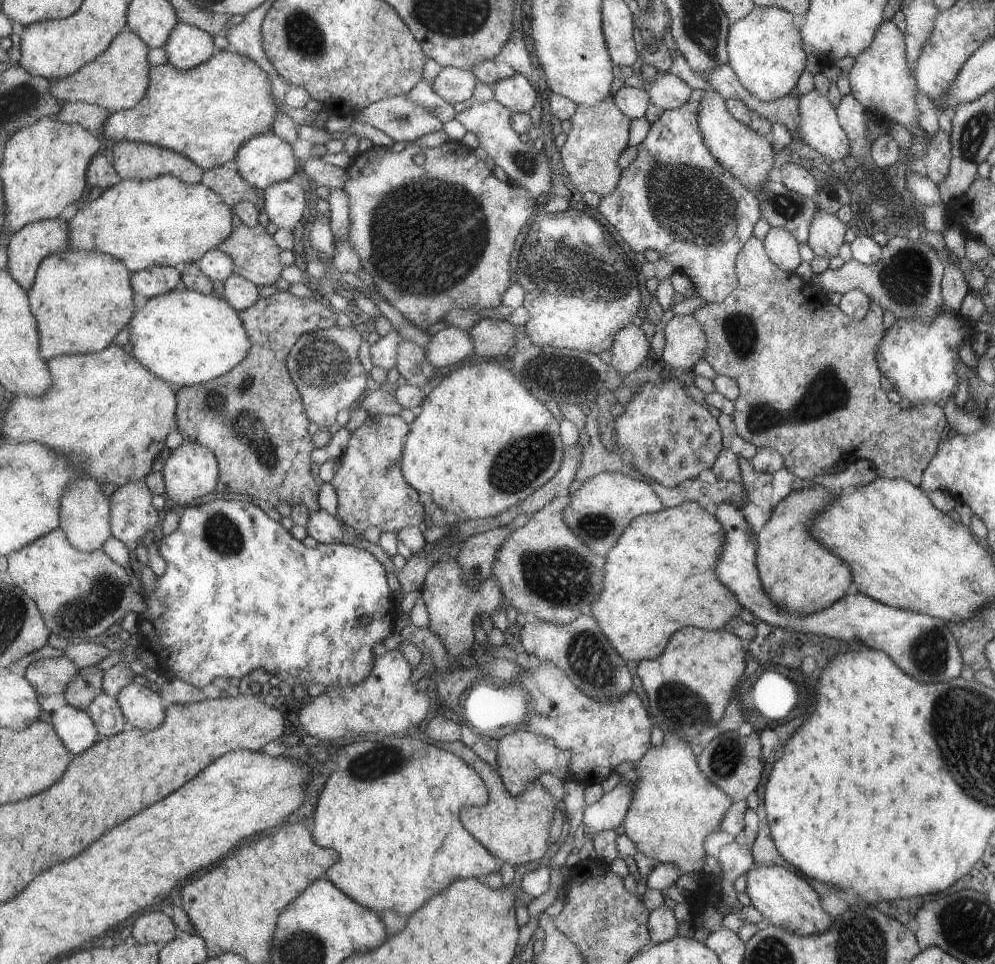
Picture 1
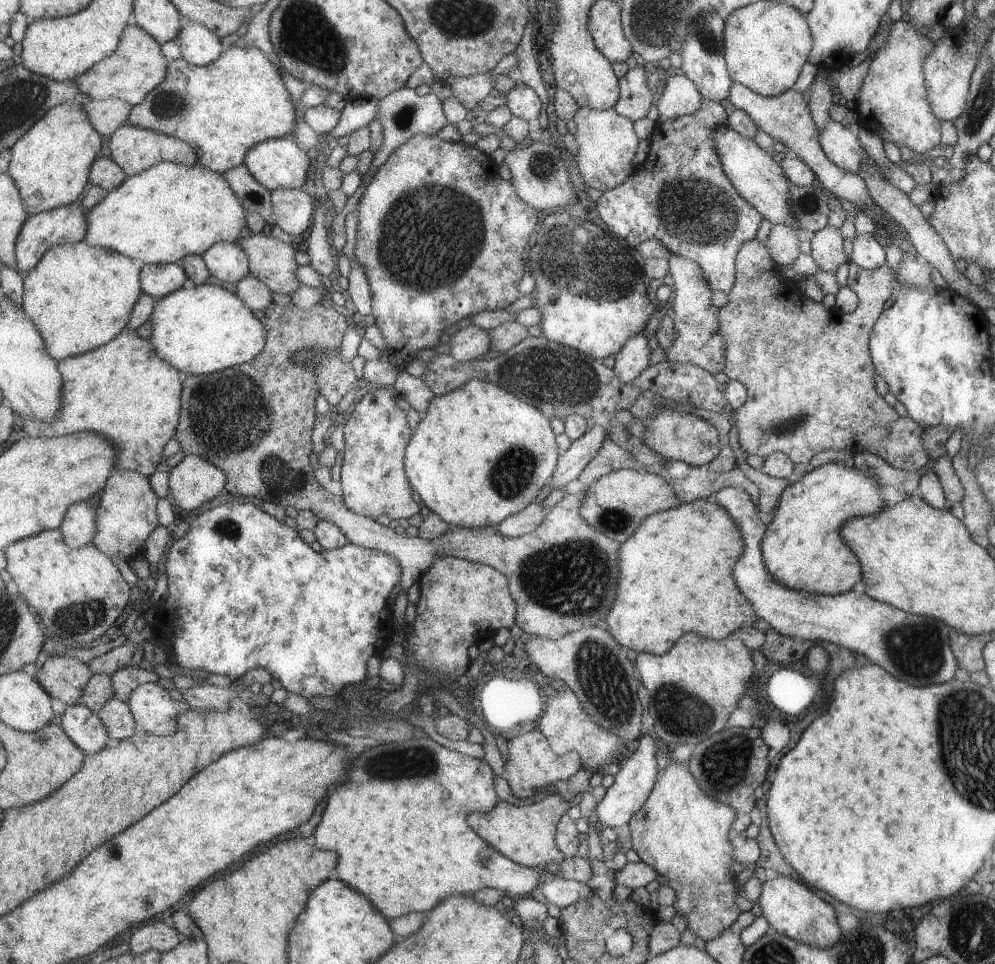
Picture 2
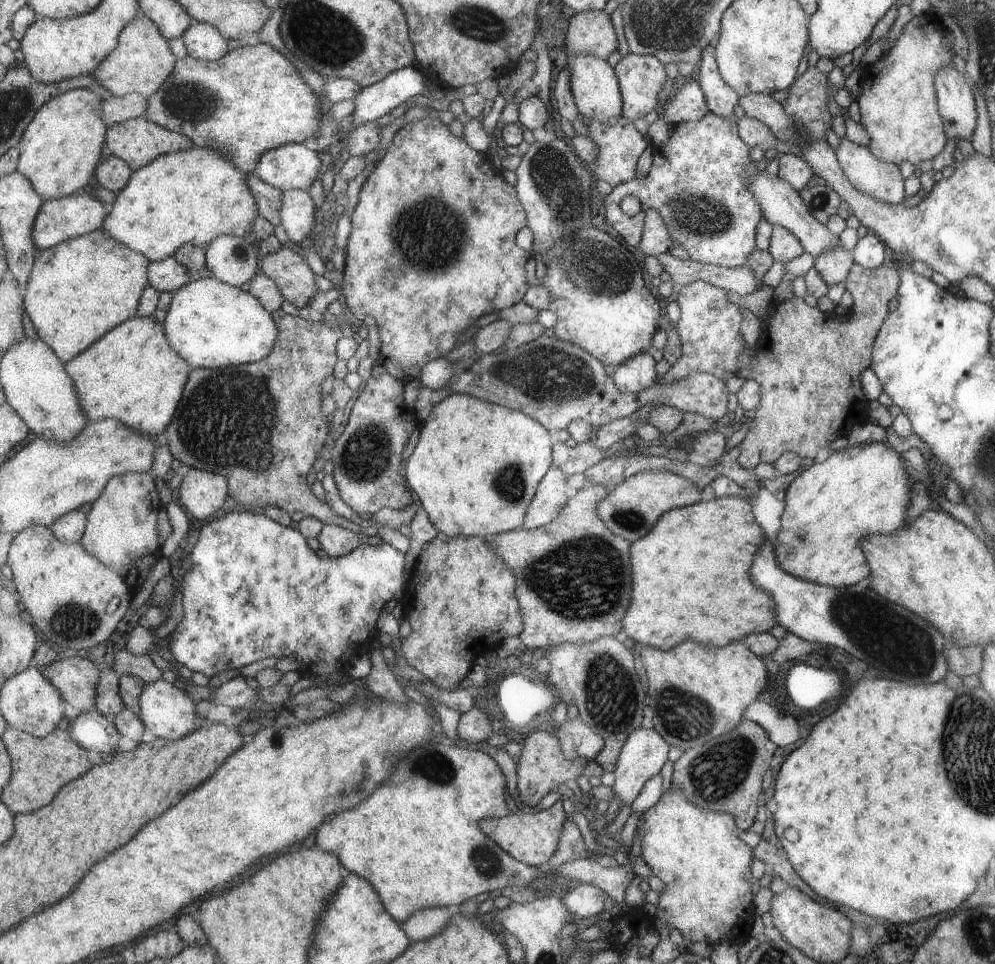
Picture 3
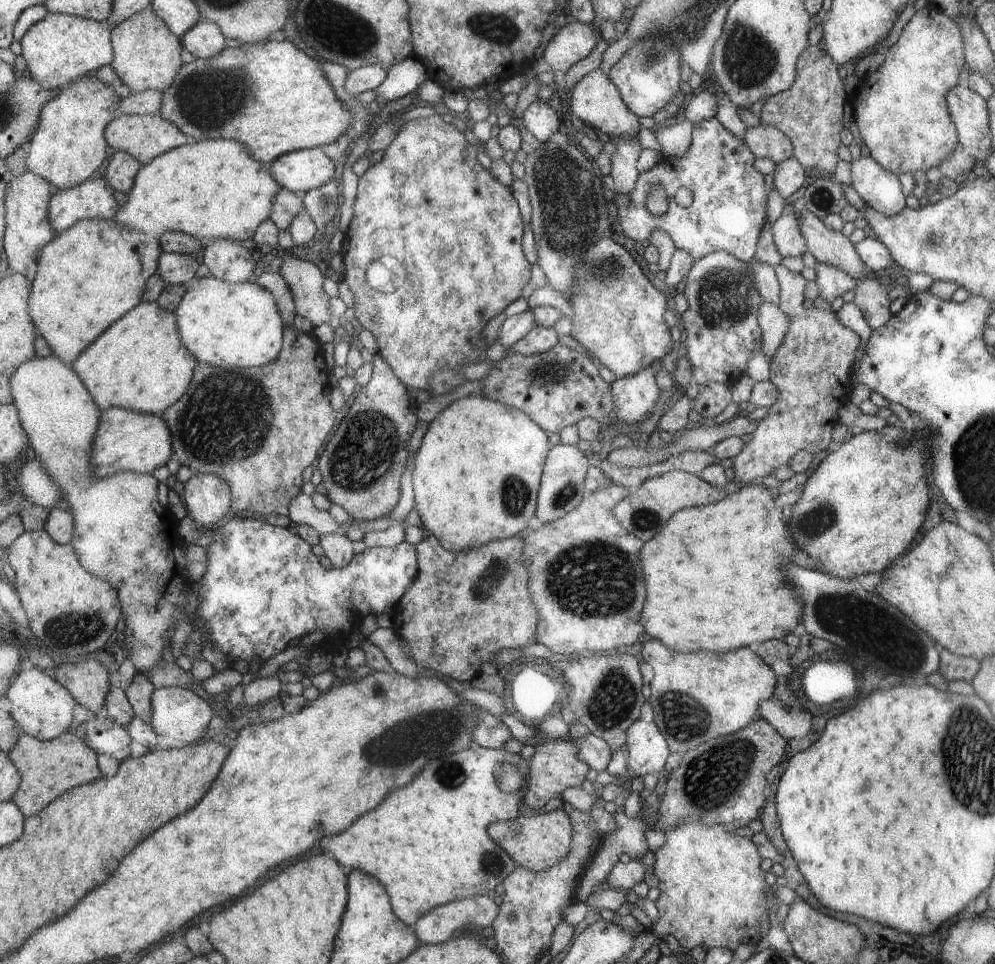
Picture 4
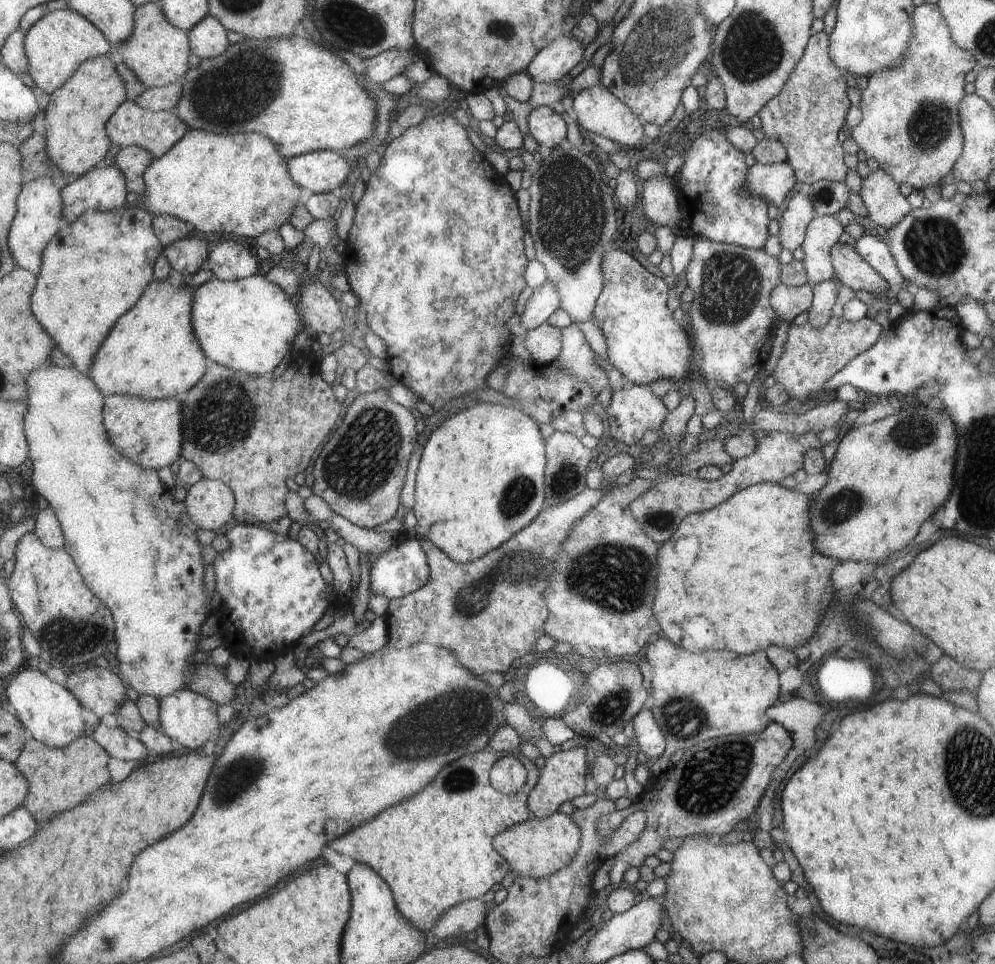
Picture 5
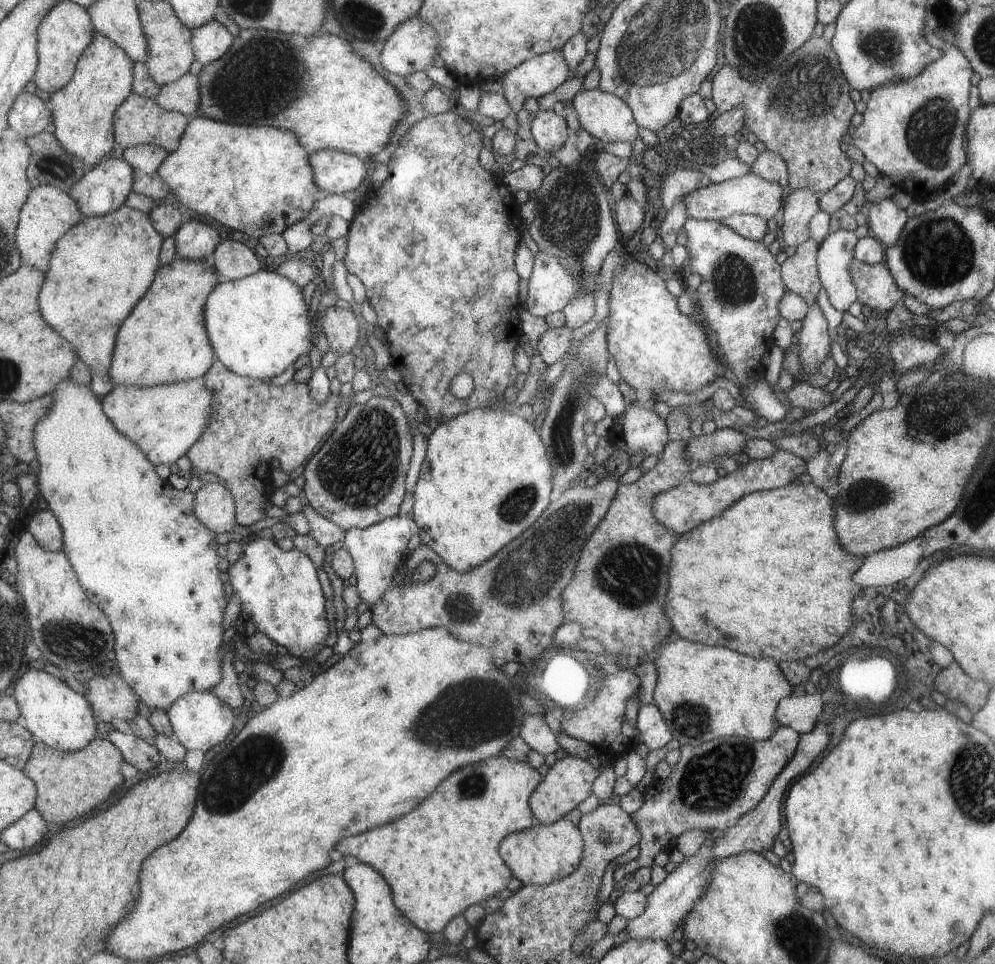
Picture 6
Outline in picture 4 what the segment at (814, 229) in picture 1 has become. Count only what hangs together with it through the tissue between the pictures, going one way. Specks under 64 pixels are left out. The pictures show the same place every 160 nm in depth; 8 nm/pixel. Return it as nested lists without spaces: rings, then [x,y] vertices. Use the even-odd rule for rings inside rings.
[[[818,263],[816,268],[816,277],[814,283],[818,286],[818,296],[831,303],[837,296],[842,296],[845,291],[855,292],[855,280],[853,280],[845,271]]]

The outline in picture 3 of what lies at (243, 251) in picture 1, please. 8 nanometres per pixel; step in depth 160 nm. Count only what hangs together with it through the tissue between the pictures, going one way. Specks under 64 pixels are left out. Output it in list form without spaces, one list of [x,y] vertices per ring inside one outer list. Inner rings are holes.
[[[280,248],[272,255],[259,258],[262,272],[279,285],[286,300],[298,310],[305,308],[320,291],[316,274],[303,255]]]

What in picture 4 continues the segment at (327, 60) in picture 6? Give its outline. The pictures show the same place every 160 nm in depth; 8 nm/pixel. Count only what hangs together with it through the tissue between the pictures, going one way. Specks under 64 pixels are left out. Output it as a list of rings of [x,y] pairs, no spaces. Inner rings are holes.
[[[280,38],[257,44],[244,43],[239,48],[225,47],[218,55],[208,59],[195,58],[181,67],[174,83],[163,94],[160,115],[179,125],[183,132],[197,141],[209,138],[240,140],[250,148],[255,160],[267,166],[293,151],[333,145],[349,130],[355,116],[336,93],[318,60],[305,54],[291,40]]]

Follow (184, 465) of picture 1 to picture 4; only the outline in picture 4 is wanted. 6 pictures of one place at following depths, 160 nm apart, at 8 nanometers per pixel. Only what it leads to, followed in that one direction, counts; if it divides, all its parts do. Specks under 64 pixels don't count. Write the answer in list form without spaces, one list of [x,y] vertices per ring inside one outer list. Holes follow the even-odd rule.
[[[194,474],[185,483],[187,514],[200,525],[212,526],[233,510],[230,484],[220,476]]]

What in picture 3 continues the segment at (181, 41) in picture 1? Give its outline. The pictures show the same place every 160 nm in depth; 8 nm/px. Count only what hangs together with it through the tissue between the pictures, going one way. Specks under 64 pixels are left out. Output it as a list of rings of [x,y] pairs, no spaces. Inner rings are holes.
[[[193,22],[182,34],[188,56],[197,60],[216,61],[229,52],[226,37],[209,23]]]

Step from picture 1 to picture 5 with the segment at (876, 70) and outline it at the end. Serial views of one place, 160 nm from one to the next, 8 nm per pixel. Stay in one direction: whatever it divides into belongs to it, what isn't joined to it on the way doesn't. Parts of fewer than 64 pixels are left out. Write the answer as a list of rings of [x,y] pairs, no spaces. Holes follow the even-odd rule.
[[[922,3],[913,14],[913,36],[906,55],[893,68],[877,71],[860,93],[861,120],[852,127],[849,137],[863,150],[869,162],[886,172],[897,184],[905,183],[917,190],[938,187],[962,154],[962,129],[958,104],[965,92],[965,74],[977,66],[973,54],[959,48],[950,36],[949,26],[936,4]]]

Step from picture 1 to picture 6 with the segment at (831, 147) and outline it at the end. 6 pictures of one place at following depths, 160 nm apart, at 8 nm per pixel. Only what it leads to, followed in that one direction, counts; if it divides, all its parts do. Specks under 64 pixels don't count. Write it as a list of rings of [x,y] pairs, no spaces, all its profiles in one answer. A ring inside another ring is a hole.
[[[884,199],[877,203],[866,203],[863,211],[871,236],[884,247],[890,247],[897,242],[908,219],[904,210],[891,199]]]

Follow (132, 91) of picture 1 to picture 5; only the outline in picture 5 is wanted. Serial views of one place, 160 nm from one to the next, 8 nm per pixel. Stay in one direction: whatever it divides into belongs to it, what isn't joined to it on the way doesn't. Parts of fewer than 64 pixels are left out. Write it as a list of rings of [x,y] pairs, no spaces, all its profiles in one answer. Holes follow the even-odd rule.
[[[150,2],[138,7],[135,13],[135,30],[129,40],[115,46],[123,60],[137,73],[149,87],[162,87],[179,81],[191,69],[189,58],[190,35],[186,30],[177,28],[167,18],[161,2]]]

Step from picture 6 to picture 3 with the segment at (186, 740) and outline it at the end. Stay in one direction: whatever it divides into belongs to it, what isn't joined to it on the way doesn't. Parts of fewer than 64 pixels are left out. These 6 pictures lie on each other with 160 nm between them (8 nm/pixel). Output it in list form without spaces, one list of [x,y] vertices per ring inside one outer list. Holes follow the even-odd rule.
[[[164,679],[148,683],[140,696],[140,707],[142,708],[139,714],[141,720],[157,738],[177,740],[199,728],[195,724],[197,703],[187,696],[181,683],[173,684]]]

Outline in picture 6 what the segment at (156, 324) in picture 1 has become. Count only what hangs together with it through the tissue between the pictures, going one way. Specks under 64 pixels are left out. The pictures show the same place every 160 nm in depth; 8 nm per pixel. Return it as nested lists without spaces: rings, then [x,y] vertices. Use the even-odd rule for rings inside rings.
[[[260,270],[234,281],[223,280],[210,294],[206,304],[206,327],[217,358],[233,372],[265,380],[283,374],[301,356],[313,350],[313,320],[303,289],[279,271]]]

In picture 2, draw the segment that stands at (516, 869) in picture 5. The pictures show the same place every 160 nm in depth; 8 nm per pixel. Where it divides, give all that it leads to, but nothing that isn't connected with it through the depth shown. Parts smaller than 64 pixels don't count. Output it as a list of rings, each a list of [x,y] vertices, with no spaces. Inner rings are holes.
[[[556,793],[521,808],[500,801],[490,813],[471,813],[468,823],[507,858],[526,867],[541,869],[544,864],[555,864],[565,858],[555,844],[554,835],[558,833],[558,820],[567,809],[568,802]]]

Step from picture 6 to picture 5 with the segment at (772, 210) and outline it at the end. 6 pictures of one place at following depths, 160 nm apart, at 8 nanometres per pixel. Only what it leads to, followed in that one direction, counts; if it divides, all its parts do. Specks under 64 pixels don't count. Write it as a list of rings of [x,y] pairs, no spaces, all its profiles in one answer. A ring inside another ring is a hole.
[[[786,160],[770,165],[755,162],[748,170],[746,187],[755,197],[777,208],[795,182],[793,171]]]

